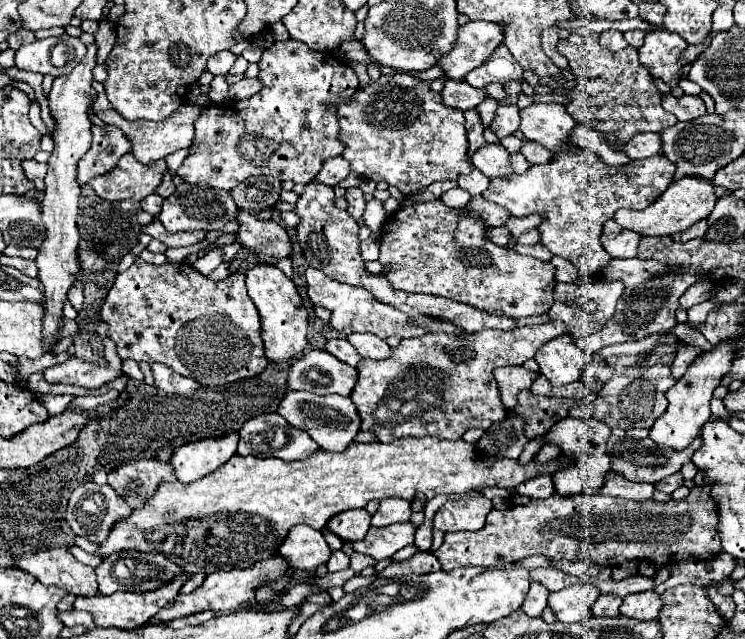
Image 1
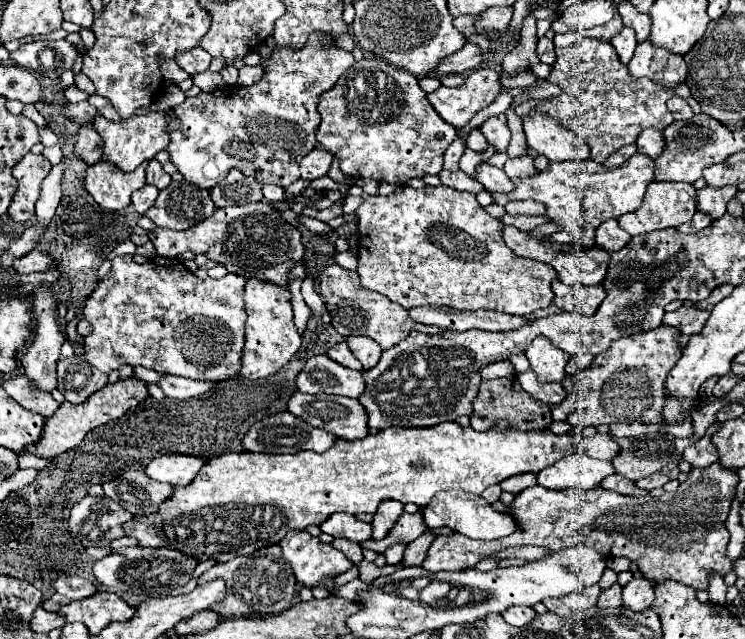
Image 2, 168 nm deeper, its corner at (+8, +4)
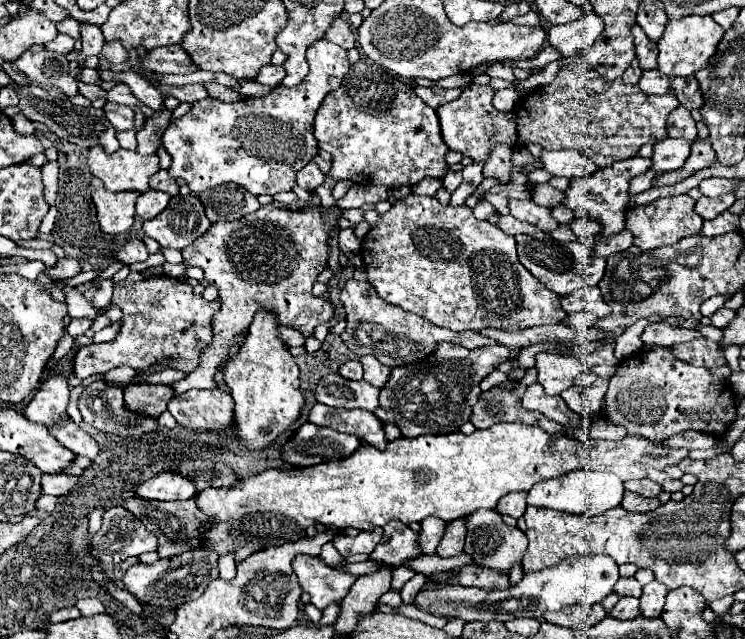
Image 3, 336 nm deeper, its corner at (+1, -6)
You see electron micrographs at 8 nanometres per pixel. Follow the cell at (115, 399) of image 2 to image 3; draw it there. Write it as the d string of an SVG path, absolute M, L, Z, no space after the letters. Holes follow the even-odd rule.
M129 384L123 388L123 392L127 408L153 418L165 412L167 402L175 396L173 386L165 384Z

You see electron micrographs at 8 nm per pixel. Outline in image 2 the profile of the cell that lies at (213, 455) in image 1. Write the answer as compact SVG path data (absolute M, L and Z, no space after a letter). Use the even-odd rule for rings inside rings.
M164 454L154 458L146 466L146 474L158 482L166 482L172 486L186 486L198 474L198 470L206 464L204 458L190 454Z

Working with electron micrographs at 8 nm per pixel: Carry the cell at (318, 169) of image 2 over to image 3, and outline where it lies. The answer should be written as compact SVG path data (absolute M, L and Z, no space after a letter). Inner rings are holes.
M315 162L305 164L305 168L301 168L297 172L297 186L307 192L313 192L317 186L323 184L323 180L325 180L325 174L319 170L319 166Z

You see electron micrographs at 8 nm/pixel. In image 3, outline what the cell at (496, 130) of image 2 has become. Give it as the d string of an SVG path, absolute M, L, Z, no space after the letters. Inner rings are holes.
M503 144L495 146L489 160L483 166L485 178L497 178L499 184L511 182L511 148L505 148Z

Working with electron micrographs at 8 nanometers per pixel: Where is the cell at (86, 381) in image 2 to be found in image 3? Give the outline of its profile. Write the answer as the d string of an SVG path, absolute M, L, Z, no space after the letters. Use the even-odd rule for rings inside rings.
M103 380L93 382L91 386L87 386L79 398L79 410L83 414L83 422L95 426L99 432L109 434L109 436L119 436L119 438L139 438L147 432L155 432L159 430L159 424L155 418L149 418L145 414L139 412L131 412L125 402L123 402L123 390L121 388L113 388L103 384Z

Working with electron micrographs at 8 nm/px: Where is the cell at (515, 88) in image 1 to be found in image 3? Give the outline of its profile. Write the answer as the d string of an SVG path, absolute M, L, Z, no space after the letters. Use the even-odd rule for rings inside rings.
M561 60L551 62L541 72L531 74L527 80L515 80L515 90L529 90L529 92L519 96L519 100L515 102L511 112L499 112L491 104L491 98L495 94L495 90L491 86L469 84L457 100L447 102L441 108L437 108L441 138L447 144L447 148L455 150L455 152L461 152L463 156L471 158L473 162L487 162L489 152L497 144L507 144L509 148L513 148L513 146L519 146L519 148L523 146L525 148L527 144L539 144L543 150L575 148L581 154L585 154L587 158L591 158L597 166L605 168L605 166L611 166L617 160L637 156L639 148L643 144L647 144L649 140L667 138L667 130L665 130L667 116L669 116L671 110L675 110L679 106L679 100L673 94L647 96L647 94L641 92L639 86L625 86L621 80L607 82L597 72L589 72L589 70L583 72L579 66L561 68L561 70L559 70L559 66L561 66Z

